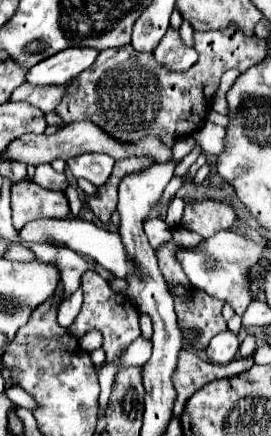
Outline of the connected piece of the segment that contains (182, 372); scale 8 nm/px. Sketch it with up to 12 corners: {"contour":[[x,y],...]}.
{"contour":[[181,349],[173,375],[181,415],[189,395],[213,379],[231,377],[253,367],[251,357],[227,365],[209,363]]}

